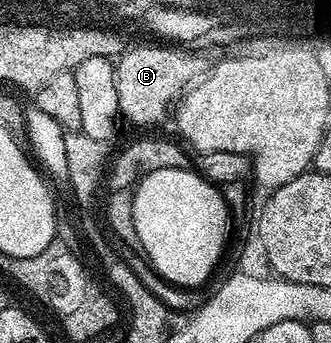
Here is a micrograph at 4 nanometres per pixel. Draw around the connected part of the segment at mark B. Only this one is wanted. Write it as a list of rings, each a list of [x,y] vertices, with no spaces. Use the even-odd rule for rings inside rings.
[[[144,44],[141,48],[132,46],[114,65],[120,112],[123,119],[132,124],[156,124],[167,116],[169,119],[170,109],[181,93],[205,71],[198,57],[188,52],[175,52],[172,48],[159,48],[156,44]]]

